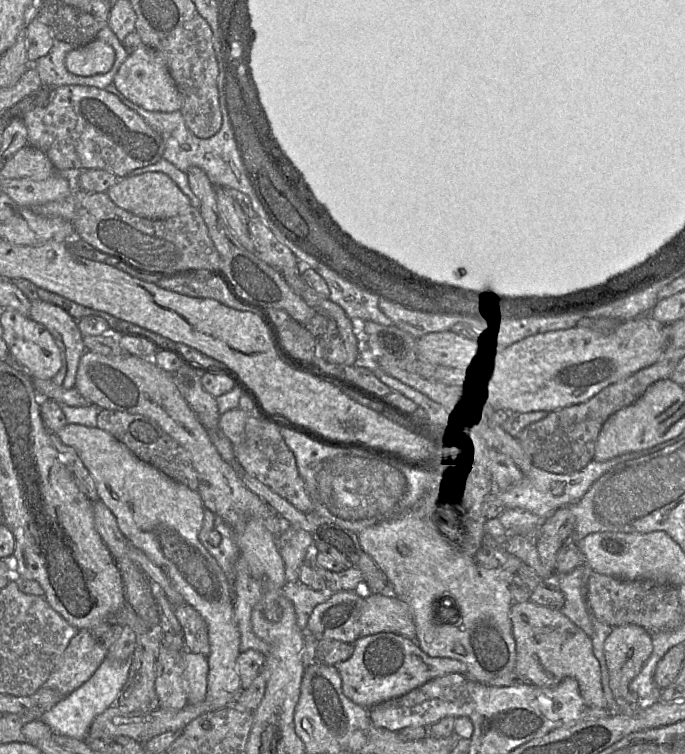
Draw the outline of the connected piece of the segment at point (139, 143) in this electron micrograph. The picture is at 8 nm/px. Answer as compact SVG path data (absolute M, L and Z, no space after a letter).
M81 85L54 87L49 102L25 113L23 121L27 128L28 143L45 153L56 171L101 169L123 178L131 171L154 164L163 158L162 137L139 114L105 89Z

